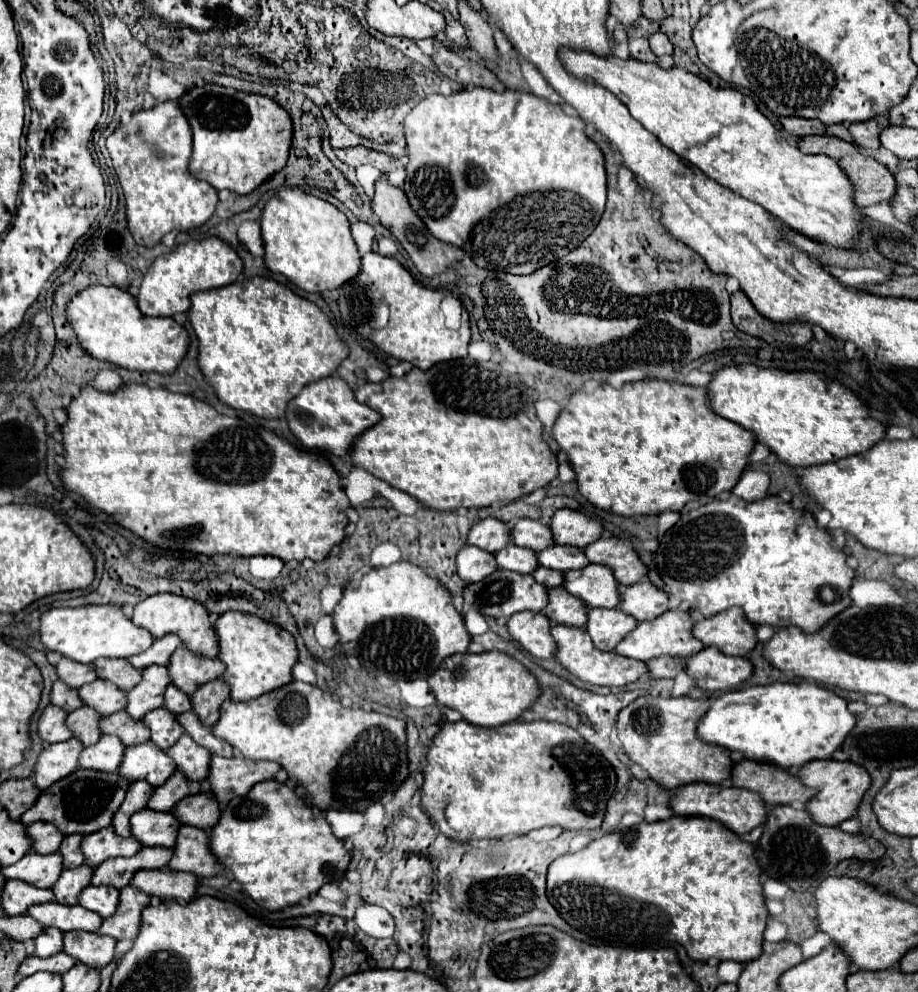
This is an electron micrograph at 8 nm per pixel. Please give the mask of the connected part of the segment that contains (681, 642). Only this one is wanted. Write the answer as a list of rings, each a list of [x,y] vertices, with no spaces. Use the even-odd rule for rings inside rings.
[[[666,611],[664,615],[652,619],[652,621],[642,621],[638,623],[638,627],[614,649],[618,655],[624,657],[662,657],[662,655],[670,655],[670,657],[690,657],[696,655],[698,651],[704,649],[704,643],[700,639],[694,639],[694,635],[690,635],[690,627],[694,627],[694,619],[690,615],[690,611]]]

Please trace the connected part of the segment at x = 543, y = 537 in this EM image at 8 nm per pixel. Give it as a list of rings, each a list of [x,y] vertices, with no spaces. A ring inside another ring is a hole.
[[[518,519],[512,527],[512,541],[520,547],[528,547],[532,551],[542,551],[554,545],[554,537],[548,525],[536,519]]]

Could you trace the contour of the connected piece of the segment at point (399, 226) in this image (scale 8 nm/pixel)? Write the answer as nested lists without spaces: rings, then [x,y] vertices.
[[[380,175],[380,179],[376,181],[376,191],[372,197],[372,211],[374,215],[380,219],[380,223],[392,231],[392,235],[400,241],[400,245],[406,249],[406,253],[410,255],[410,259],[414,261],[416,269],[426,275],[438,275],[442,271],[446,271],[448,265],[456,263],[462,259],[464,251],[460,247],[450,247],[450,243],[442,243],[440,239],[434,239],[434,235],[430,235],[430,231],[426,231],[426,225],[422,223],[422,219],[418,219],[418,215],[414,213],[414,209],[410,207],[406,193],[394,185],[388,183],[386,175]]]

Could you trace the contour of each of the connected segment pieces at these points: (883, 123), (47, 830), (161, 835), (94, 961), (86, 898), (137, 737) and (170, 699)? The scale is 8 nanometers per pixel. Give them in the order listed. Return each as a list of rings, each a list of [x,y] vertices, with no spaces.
[[[880,115],[880,117],[874,117],[874,119],[868,119],[868,121],[862,121],[862,123],[852,123],[848,127],[850,135],[854,137],[856,145],[860,147],[866,147],[866,149],[878,149],[880,147],[880,131],[890,127],[890,119],[888,115]]]
[[[32,823],[28,827],[28,837],[32,839],[32,849],[36,853],[56,853],[58,843],[64,839],[54,823]]]
[[[142,809],[130,819],[132,837],[138,839],[144,847],[174,847],[174,839],[178,837],[178,817],[172,811],[150,811]]]
[[[70,931],[64,935],[64,953],[72,955],[76,961],[102,969],[114,959],[116,941],[100,933]]]
[[[90,885],[82,891],[80,905],[90,909],[90,911],[100,913],[102,917],[110,917],[110,915],[114,915],[114,911],[118,907],[118,895],[120,895],[120,891],[116,887],[106,887],[106,885],[94,887],[94,885]]]
[[[118,711],[114,715],[102,717],[100,729],[106,735],[116,735],[122,739],[124,745],[140,745],[150,739],[150,731],[146,731],[146,725],[138,719],[130,719],[126,711]]]
[[[170,685],[166,689],[166,695],[164,695],[164,707],[172,713],[178,713],[178,715],[186,713],[192,709],[190,707],[190,695],[186,695],[184,691],[178,691],[178,687]]]

